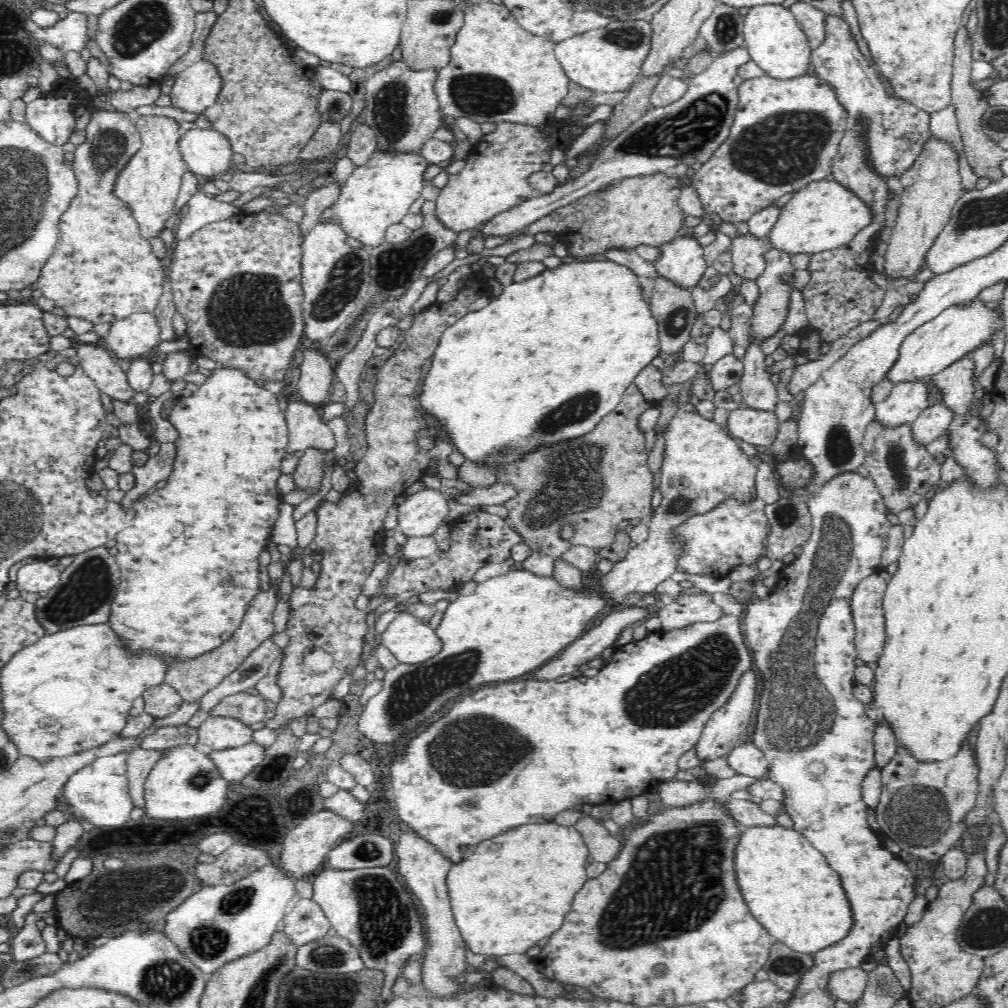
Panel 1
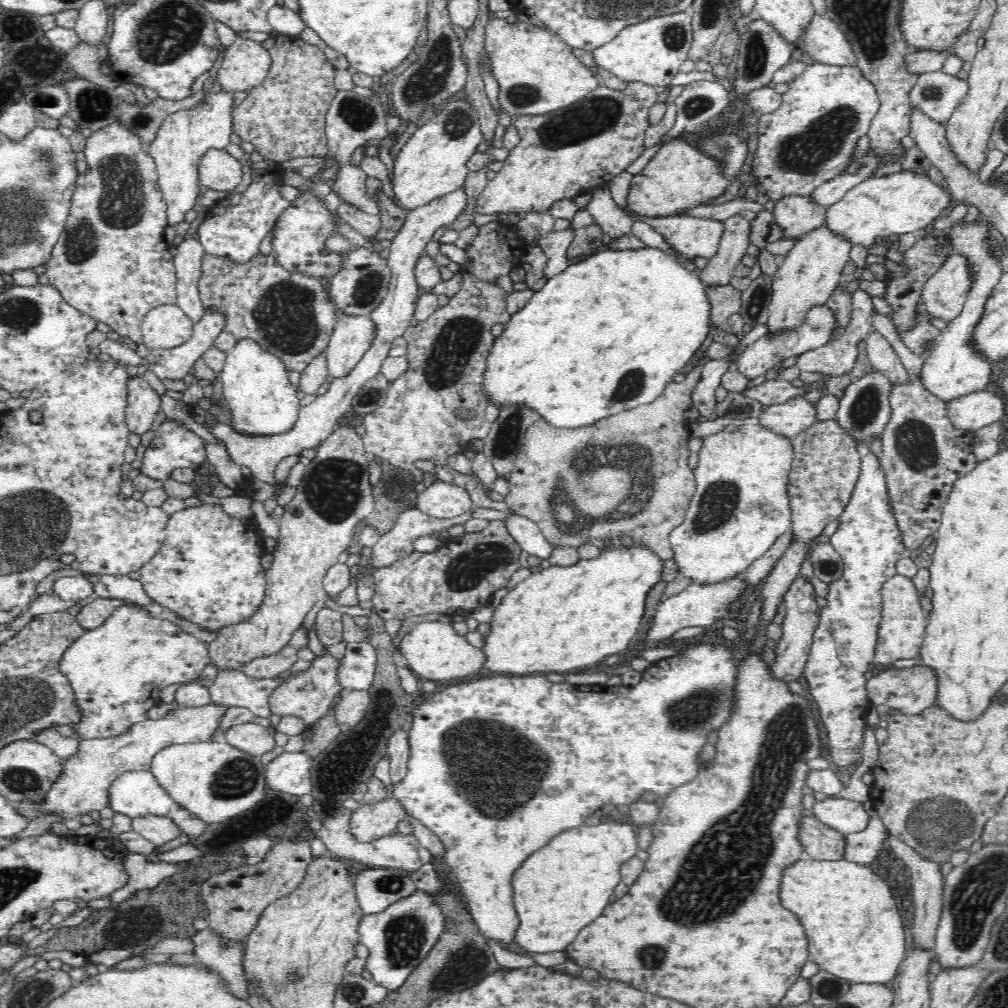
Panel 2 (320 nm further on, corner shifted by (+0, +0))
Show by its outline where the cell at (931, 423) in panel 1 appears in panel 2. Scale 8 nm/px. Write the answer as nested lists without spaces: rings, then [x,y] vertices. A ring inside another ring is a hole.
[[[987,390],[959,396],[946,405],[951,426],[969,434],[992,422],[1007,419],[1004,401],[997,393]]]

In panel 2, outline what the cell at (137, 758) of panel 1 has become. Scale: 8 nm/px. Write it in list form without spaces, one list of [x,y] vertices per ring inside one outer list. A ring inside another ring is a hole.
[[[154,815],[132,818],[132,831],[155,846],[162,846],[181,834],[178,823],[172,818]]]

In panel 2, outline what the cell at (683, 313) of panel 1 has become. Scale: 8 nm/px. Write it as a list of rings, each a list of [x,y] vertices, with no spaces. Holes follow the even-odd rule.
[[[730,216],[722,222],[724,232],[718,245],[718,252],[709,260],[706,268],[693,269],[703,289],[730,283],[735,268],[741,263],[750,246],[751,222],[748,216]]]

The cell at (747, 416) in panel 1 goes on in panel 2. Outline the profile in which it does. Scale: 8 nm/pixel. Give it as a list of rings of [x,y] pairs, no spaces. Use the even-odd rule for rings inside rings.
[[[803,396],[782,404],[764,408],[758,416],[758,424],[765,430],[792,440],[799,432],[816,422],[816,405]]]

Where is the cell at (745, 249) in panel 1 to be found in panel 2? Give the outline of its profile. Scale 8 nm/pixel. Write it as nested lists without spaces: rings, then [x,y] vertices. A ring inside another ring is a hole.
[[[810,196],[786,197],[774,206],[774,224],[782,228],[786,240],[801,239],[824,224],[826,207],[810,203]]]

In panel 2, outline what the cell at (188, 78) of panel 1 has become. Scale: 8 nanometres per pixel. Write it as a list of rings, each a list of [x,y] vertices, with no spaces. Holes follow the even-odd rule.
[[[257,36],[253,40],[237,37],[226,48],[213,84],[230,94],[249,91],[263,82],[270,61]]]

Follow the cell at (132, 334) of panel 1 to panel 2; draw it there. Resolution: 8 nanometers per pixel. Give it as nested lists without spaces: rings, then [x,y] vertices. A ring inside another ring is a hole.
[[[175,304],[150,309],[141,320],[142,341],[148,349],[169,349],[192,336],[191,321]]]

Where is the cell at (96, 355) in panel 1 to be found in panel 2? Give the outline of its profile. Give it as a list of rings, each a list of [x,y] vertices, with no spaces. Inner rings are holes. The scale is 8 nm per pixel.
[[[129,375],[125,380],[125,387],[125,421],[130,432],[141,436],[150,430],[155,416],[159,414],[160,395],[138,375]]]

